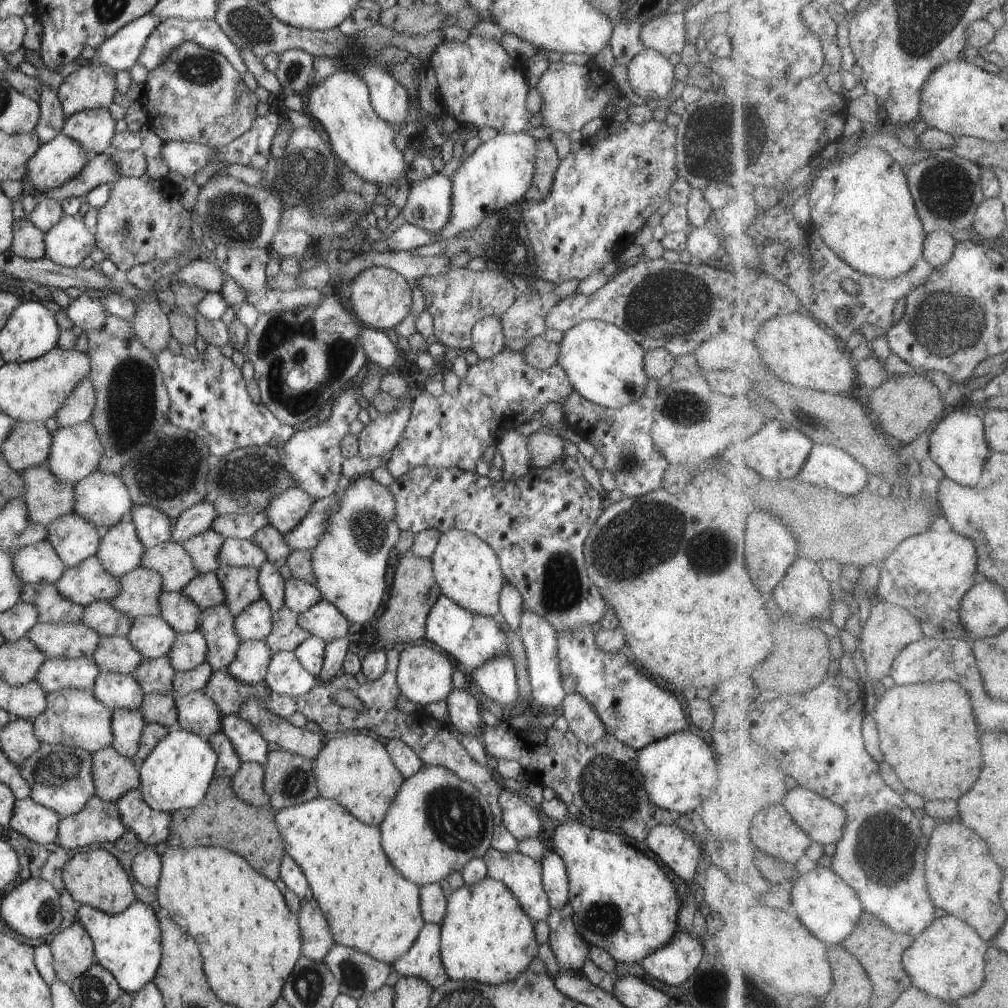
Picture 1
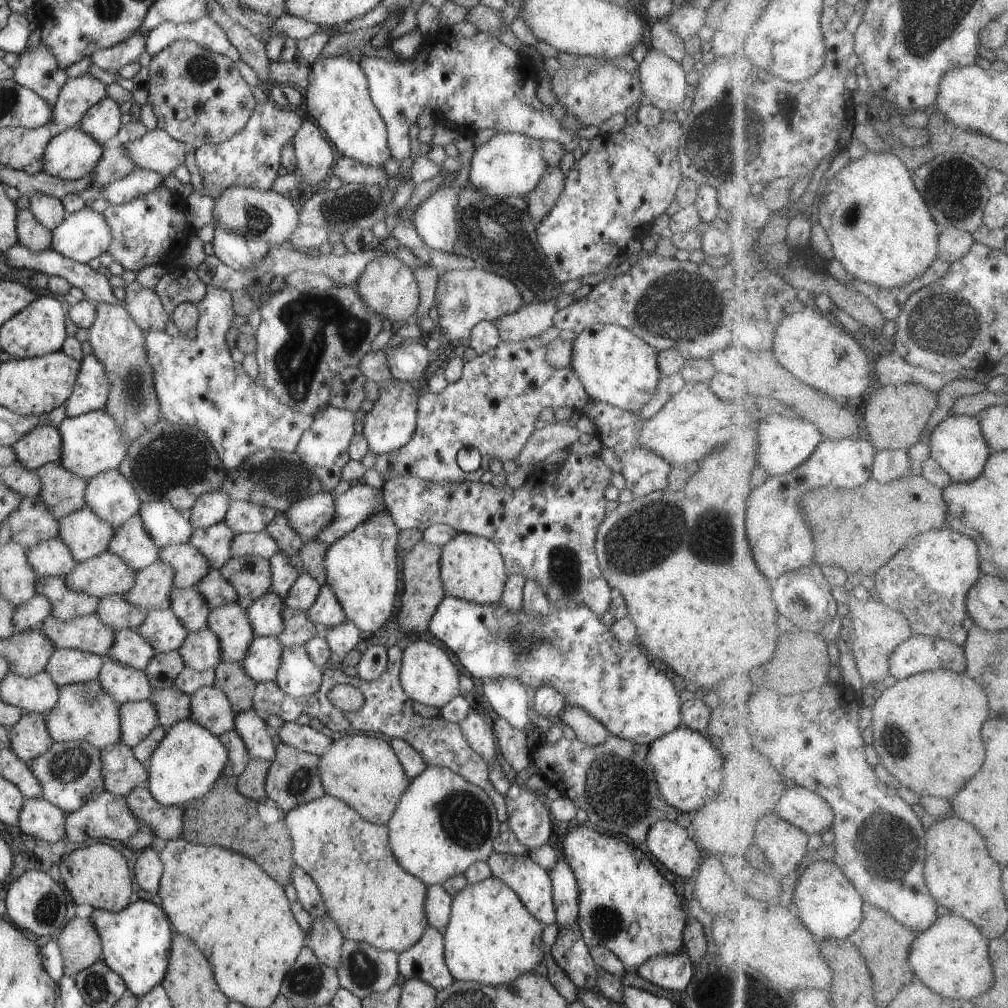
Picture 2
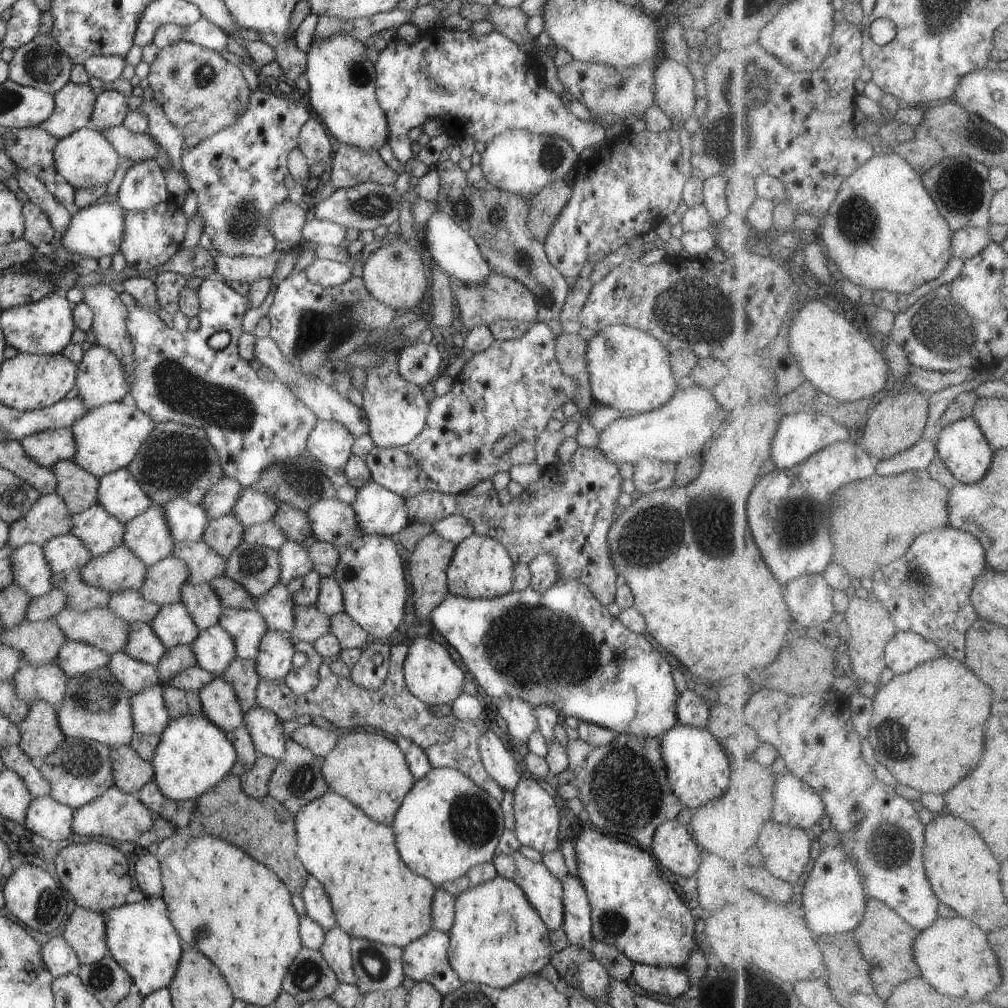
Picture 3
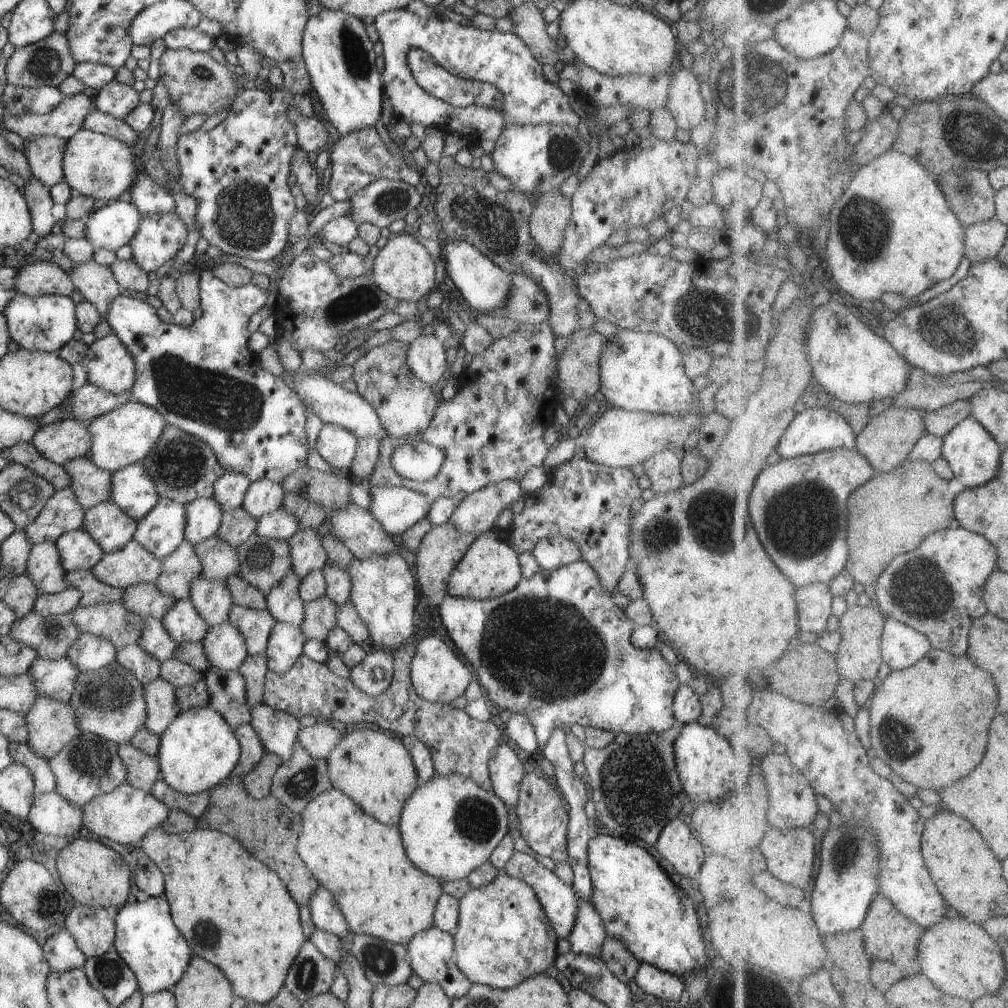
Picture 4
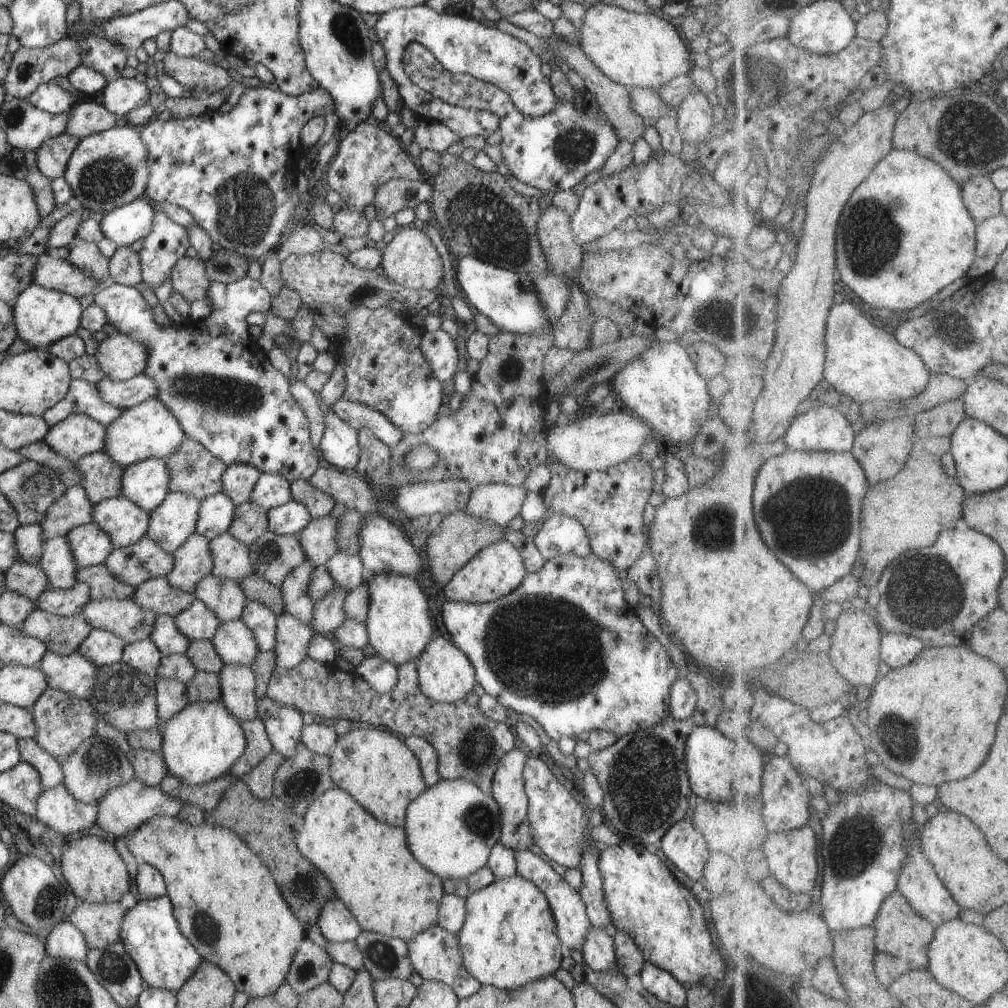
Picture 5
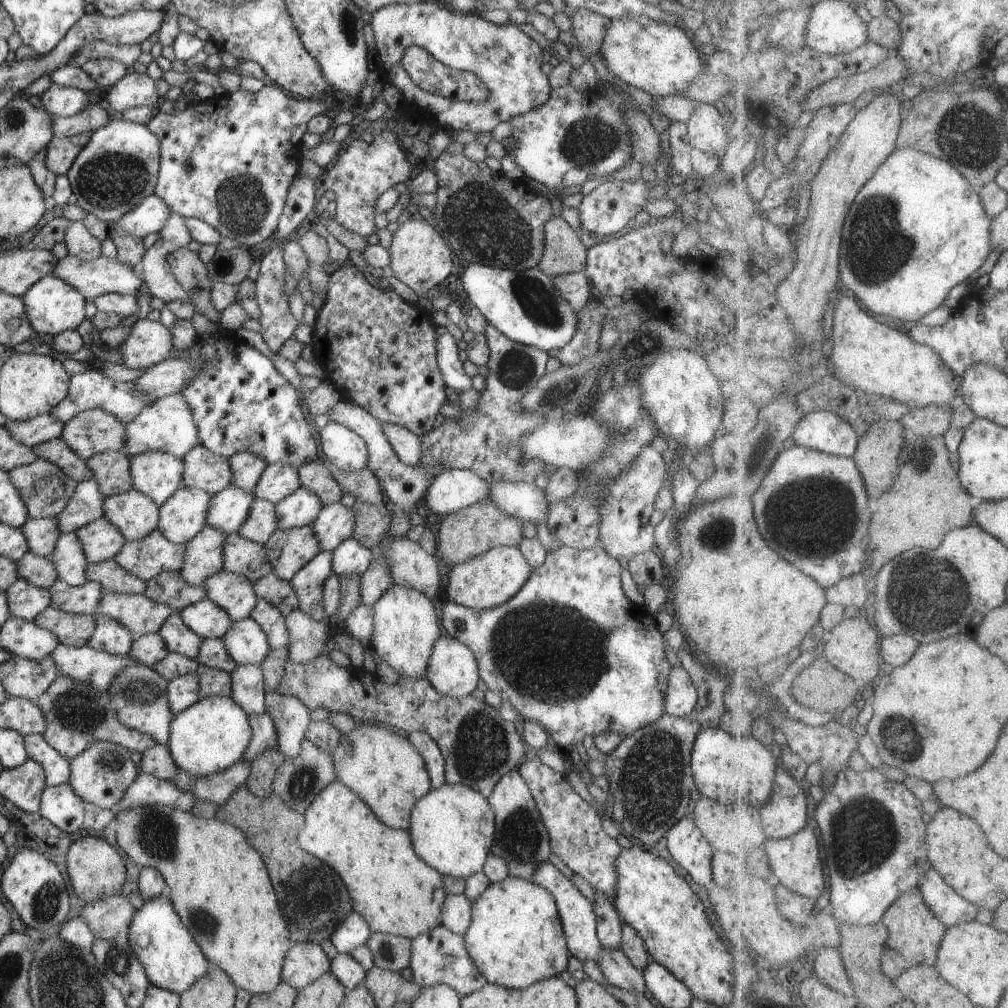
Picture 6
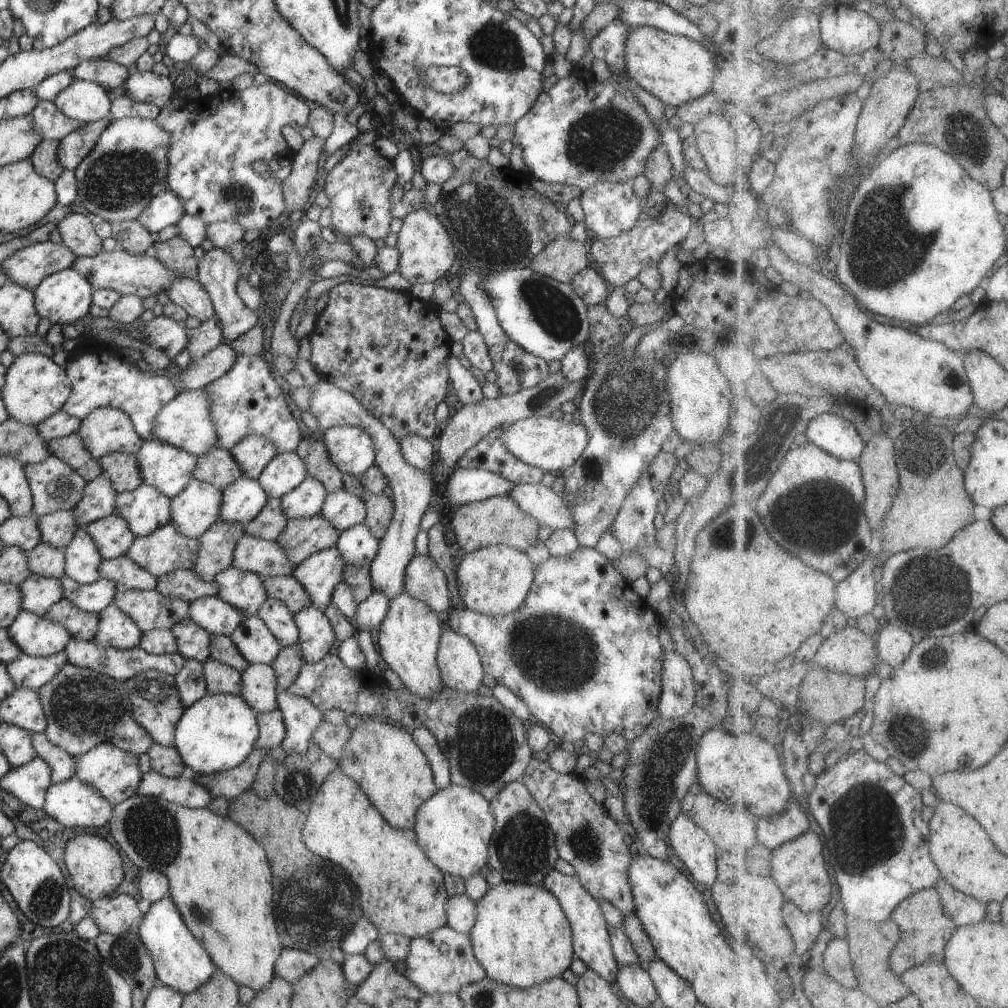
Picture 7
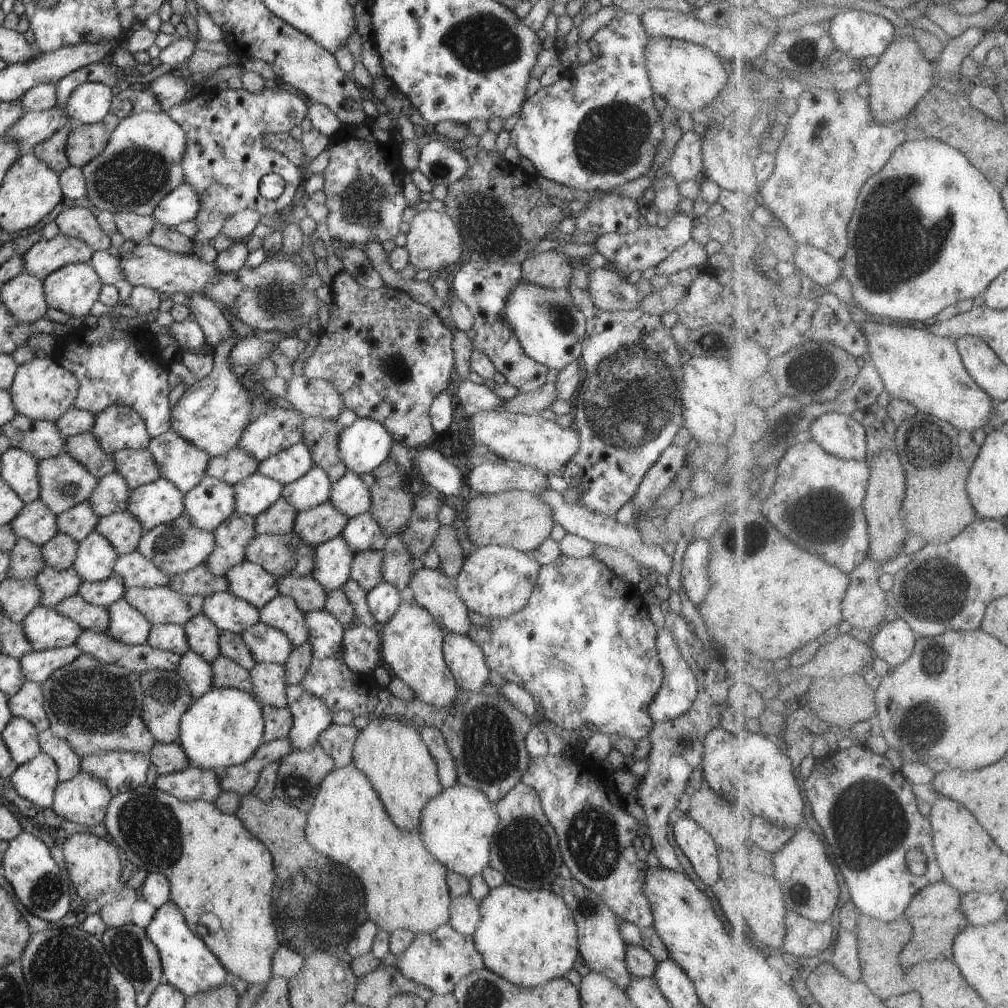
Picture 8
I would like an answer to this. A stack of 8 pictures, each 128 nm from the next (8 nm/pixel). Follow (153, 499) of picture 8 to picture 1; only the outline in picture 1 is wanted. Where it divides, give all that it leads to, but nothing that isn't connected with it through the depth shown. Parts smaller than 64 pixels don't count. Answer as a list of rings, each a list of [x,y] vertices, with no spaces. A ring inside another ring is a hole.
[[[75,513],[56,518],[46,528],[48,536],[45,540],[55,548],[66,568],[73,568],[94,556],[103,534],[97,526]]]

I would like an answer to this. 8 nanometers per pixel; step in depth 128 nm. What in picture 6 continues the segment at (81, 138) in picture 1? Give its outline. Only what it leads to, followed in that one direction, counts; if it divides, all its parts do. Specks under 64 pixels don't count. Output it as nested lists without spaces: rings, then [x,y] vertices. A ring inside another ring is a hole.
[[[130,72],[106,96],[112,111],[124,112],[124,108],[148,106],[157,110],[162,100],[157,92],[156,80],[146,73]]]

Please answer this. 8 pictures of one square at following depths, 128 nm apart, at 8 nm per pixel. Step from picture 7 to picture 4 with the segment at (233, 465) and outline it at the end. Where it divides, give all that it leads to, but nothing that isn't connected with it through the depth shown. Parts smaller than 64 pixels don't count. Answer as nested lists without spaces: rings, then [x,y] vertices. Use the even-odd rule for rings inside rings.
[[[168,425],[164,432],[161,432],[160,438],[143,458],[142,464],[144,472],[155,484],[159,498],[183,505],[196,499],[212,498],[216,479],[226,472],[209,444],[174,425]]]

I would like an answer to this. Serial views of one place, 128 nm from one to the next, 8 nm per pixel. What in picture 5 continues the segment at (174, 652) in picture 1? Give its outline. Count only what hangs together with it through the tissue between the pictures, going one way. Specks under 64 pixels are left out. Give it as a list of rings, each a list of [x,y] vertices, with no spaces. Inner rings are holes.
[[[240,619],[221,623],[210,642],[225,665],[250,667],[259,652],[254,633]]]

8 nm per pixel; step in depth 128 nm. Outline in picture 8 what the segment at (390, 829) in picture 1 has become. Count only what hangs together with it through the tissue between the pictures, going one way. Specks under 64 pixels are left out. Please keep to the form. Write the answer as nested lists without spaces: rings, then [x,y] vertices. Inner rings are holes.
[[[457,783],[444,789],[439,796],[432,798],[424,806],[418,833],[422,836],[422,844],[428,852],[440,864],[444,864],[448,871],[471,879],[481,875],[484,868],[490,864],[491,837],[496,833],[498,824],[498,814],[486,794]]]

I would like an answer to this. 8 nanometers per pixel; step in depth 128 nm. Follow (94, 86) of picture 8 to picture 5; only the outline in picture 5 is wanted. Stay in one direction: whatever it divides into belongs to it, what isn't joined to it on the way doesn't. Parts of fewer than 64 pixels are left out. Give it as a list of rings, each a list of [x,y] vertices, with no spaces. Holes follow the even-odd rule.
[[[48,83],[38,86],[27,100],[35,108],[43,109],[50,114],[70,113],[76,104],[76,96],[60,86]]]

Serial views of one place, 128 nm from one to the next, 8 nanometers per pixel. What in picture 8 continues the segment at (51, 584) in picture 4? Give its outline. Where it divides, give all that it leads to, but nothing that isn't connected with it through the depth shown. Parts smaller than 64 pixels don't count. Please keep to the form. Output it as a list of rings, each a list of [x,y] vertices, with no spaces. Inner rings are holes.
[[[92,532],[78,543],[78,556],[71,568],[78,572],[84,581],[99,582],[114,575],[114,564],[120,554],[114,546],[98,532]]]

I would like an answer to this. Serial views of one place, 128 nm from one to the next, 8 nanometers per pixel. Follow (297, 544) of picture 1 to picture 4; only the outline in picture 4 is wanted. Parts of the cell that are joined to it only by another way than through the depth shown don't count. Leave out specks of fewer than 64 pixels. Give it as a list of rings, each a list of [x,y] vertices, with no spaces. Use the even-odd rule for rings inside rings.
[[[367,485],[372,497],[368,510],[388,536],[399,539],[401,534],[429,513],[434,499],[406,487]]]

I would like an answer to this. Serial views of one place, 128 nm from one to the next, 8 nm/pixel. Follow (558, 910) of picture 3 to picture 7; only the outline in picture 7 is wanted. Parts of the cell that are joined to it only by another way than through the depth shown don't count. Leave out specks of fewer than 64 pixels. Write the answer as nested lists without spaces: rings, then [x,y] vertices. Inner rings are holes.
[[[552,869],[543,880],[546,887],[557,899],[571,926],[572,946],[574,956],[578,956],[588,969],[592,969],[606,982],[615,981],[618,964],[609,941],[609,925],[604,919],[598,902],[578,880],[576,875],[569,876]]]

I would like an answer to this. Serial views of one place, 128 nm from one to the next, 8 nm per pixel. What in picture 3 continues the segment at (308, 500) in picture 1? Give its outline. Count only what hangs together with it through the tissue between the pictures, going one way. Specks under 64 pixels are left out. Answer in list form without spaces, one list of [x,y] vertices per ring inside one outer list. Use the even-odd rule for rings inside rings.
[[[318,499],[305,513],[309,518],[311,534],[320,542],[333,544],[340,550],[345,549],[358,533],[362,533],[356,522],[356,513],[352,505],[340,499]]]

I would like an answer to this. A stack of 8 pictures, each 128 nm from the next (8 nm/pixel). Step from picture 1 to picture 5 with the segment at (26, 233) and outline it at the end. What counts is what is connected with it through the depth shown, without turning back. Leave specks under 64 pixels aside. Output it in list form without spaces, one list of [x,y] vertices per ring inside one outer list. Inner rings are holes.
[[[24,152],[26,159],[26,174],[25,182],[30,184],[30,188],[34,192],[36,204],[38,204],[38,212],[40,212],[40,219],[46,221],[47,217],[55,210],[55,201],[53,198],[52,180],[49,180],[36,165],[35,152]]]

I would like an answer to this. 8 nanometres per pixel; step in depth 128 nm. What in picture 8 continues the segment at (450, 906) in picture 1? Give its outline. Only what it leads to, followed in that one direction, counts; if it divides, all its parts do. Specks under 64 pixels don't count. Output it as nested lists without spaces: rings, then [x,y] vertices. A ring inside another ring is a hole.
[[[505,883],[480,902],[481,920],[474,934],[487,970],[522,988],[536,988],[565,977],[578,958],[578,930],[570,908],[554,892],[525,890]]]

